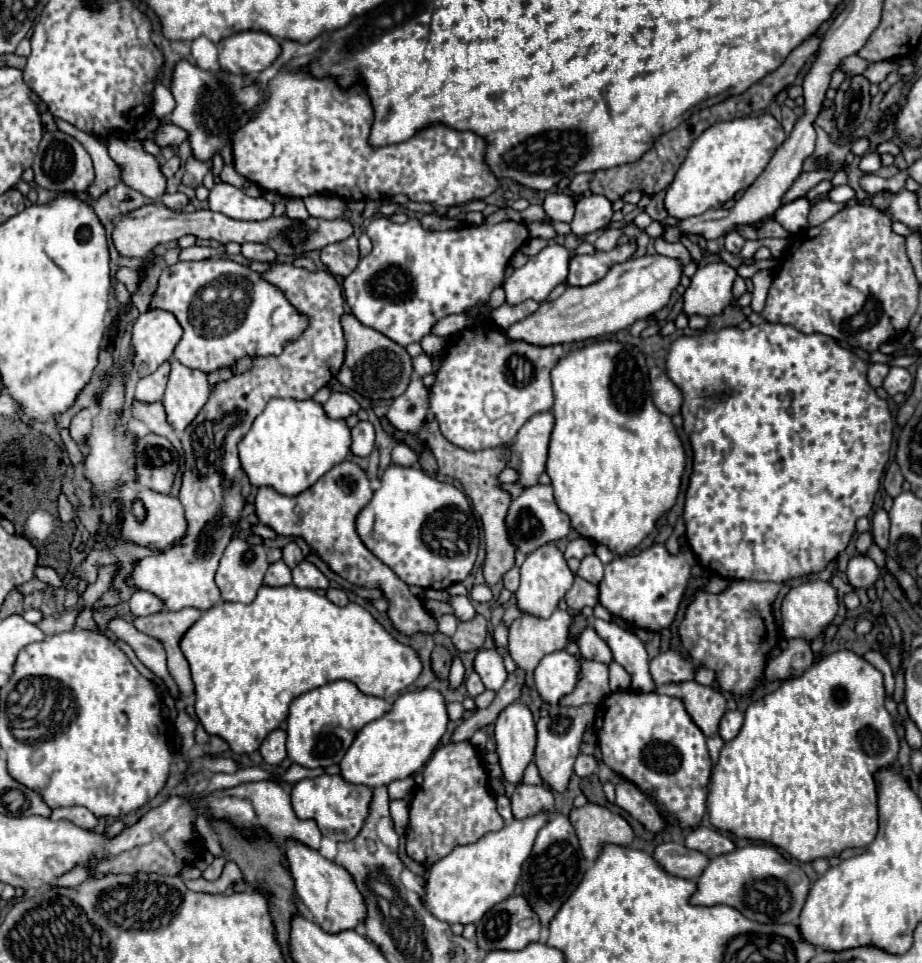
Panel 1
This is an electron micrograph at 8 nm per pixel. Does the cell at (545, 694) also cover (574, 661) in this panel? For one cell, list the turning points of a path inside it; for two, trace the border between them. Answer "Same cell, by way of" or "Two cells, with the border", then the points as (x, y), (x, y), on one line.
Same cell, by way of (544, 674), (568, 667)

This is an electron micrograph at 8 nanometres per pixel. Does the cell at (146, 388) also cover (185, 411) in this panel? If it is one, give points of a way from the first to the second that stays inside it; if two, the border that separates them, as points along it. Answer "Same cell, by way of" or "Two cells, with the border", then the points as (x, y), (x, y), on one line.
Two cells, with the border (162, 403), (165, 396), (166, 386), (169, 380), (169, 373), (171, 370), (171, 364), (169, 363), (169, 361)

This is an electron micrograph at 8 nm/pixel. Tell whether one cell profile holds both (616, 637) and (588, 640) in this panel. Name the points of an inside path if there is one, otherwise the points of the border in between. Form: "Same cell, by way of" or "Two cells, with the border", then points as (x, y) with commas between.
Two cells, with the border (591, 623), (600, 635), (600, 638), (603, 638), (606, 644), (610, 646), (613, 661)

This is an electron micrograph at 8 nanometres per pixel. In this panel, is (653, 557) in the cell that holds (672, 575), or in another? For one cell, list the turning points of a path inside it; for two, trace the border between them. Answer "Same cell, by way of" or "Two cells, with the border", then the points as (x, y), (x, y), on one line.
Same cell, by way of (658, 566)

